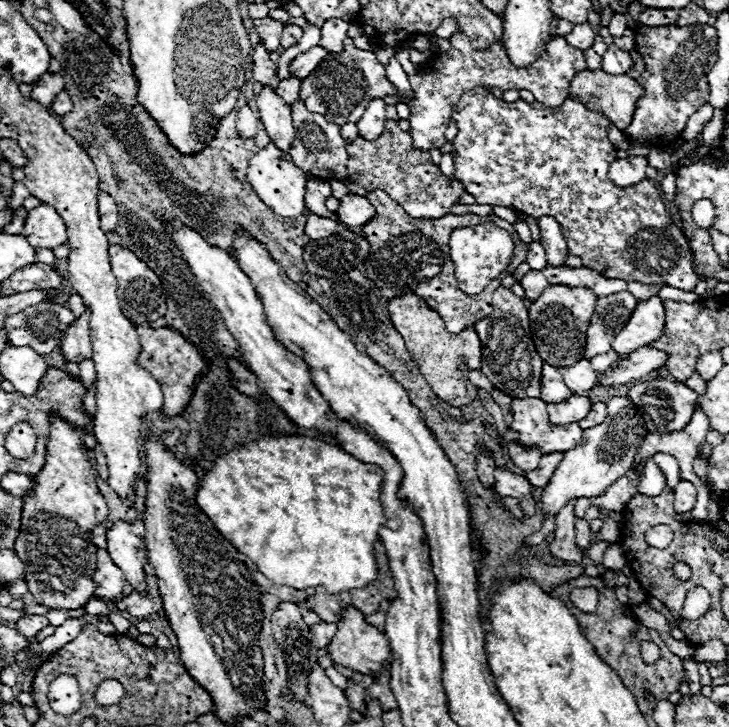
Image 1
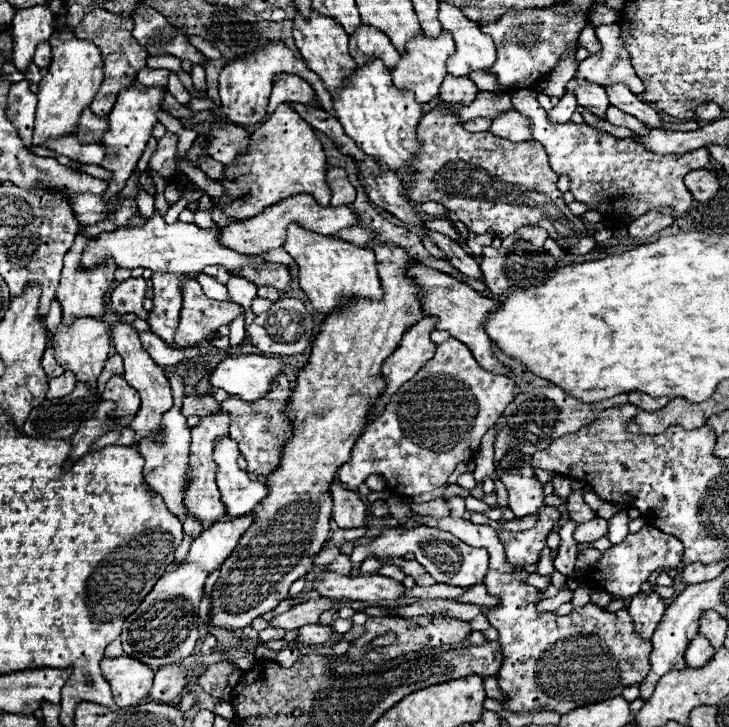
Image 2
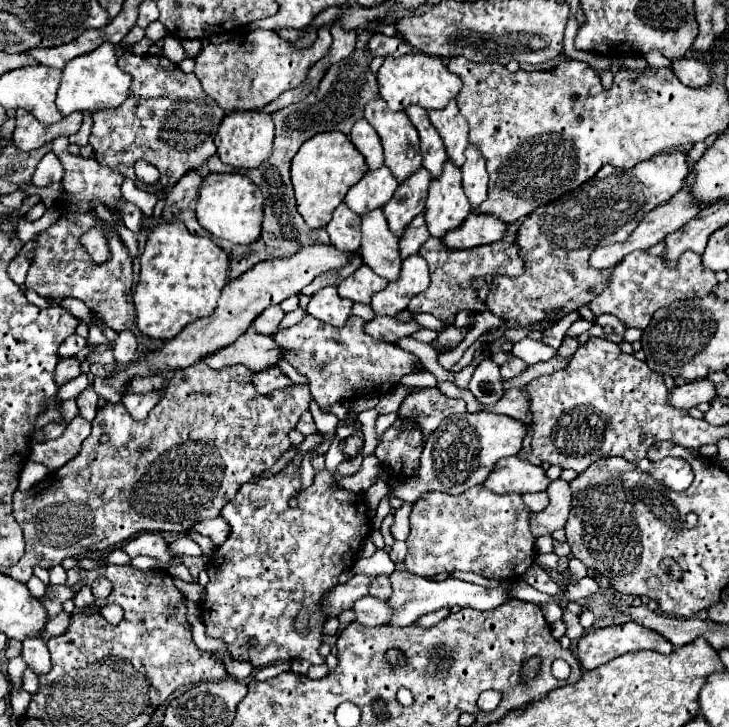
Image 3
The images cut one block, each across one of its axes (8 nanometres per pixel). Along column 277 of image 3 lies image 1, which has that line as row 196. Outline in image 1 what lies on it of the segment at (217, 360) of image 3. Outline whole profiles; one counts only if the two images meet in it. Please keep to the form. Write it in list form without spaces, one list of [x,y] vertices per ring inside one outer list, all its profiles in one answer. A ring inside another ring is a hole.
[[[350,194],[350,196],[344,196],[344,200],[340,200],[336,214],[342,224],[358,228],[358,226],[364,226],[368,220],[372,220],[376,212],[366,196]]]

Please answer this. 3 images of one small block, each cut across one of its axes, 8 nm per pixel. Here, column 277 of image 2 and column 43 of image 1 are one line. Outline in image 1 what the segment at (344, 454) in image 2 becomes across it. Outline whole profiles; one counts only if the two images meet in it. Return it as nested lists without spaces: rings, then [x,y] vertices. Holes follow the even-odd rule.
[[[52,416],[50,422],[52,424],[50,424],[50,442],[46,446],[46,464],[32,478],[36,482],[36,488],[24,496],[22,528],[16,538],[14,550],[24,564],[24,580],[36,604],[42,604],[50,610],[78,610],[84,608],[90,598],[94,598],[94,590],[98,586],[92,580],[96,572],[96,550],[98,550],[92,542],[92,530],[94,526],[106,522],[108,506],[96,486],[96,474],[86,456],[80,432],[64,424],[64,420],[60,420],[58,416]]]

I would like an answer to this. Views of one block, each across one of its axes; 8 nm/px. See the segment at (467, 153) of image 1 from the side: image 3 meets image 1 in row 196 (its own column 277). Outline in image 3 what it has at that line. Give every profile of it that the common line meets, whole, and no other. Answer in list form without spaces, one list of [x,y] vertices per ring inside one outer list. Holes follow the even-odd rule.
[[[288,464],[280,474],[260,480],[254,486],[250,482],[244,484],[240,492],[236,492],[236,496],[222,508],[222,518],[232,526],[232,534],[226,544],[216,548],[206,568],[210,576],[202,604],[206,636],[224,640],[232,660],[250,662],[254,668],[280,660],[308,660],[310,664],[324,664],[326,658],[322,658],[318,650],[327,618],[320,610],[320,600],[324,600],[324,594],[338,584],[338,576],[356,564],[358,550],[370,532],[366,510],[364,496],[350,490],[336,490],[328,470],[316,472],[314,484],[306,490],[300,490],[300,468],[294,468],[292,464]],[[292,496],[298,498],[296,508],[288,506]],[[300,610],[310,612],[308,630],[304,634],[294,630]],[[252,638],[258,642],[256,648],[250,646]]]

